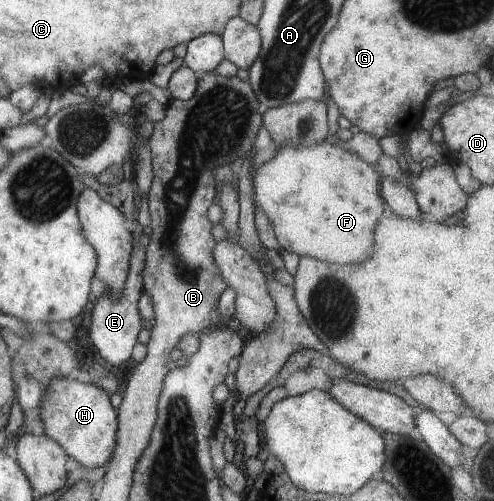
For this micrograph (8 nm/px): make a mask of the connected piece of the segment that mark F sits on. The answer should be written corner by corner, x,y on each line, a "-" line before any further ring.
332,138
307,145
294,145
285,140
277,146
271,160
259,164
251,178
252,201
269,220
281,250
298,256
336,264
365,262
373,252
373,228
377,218
388,213
387,203
380,194
379,171
358,155
340,148

